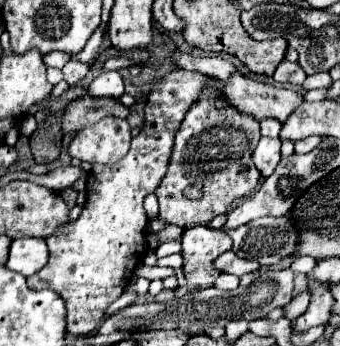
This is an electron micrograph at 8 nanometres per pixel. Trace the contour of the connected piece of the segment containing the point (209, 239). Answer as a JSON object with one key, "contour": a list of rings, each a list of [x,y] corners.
{"contour":[[[191,227],[183,233],[183,271],[185,271],[185,285],[179,285],[175,289],[175,297],[183,297],[191,291],[201,291],[209,289],[215,285],[215,279],[219,271],[213,267],[213,261],[225,253],[231,251],[231,239],[229,235],[221,235],[217,229],[207,229],[207,227]]]}

